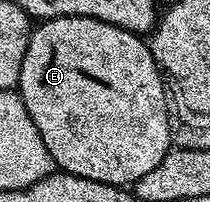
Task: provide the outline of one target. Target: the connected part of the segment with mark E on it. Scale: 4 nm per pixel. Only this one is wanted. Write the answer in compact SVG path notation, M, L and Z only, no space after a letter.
M62 16L44 20L32 31L17 91L56 169L102 184L133 186L173 147L166 87L164 73L142 35L88 16Z

